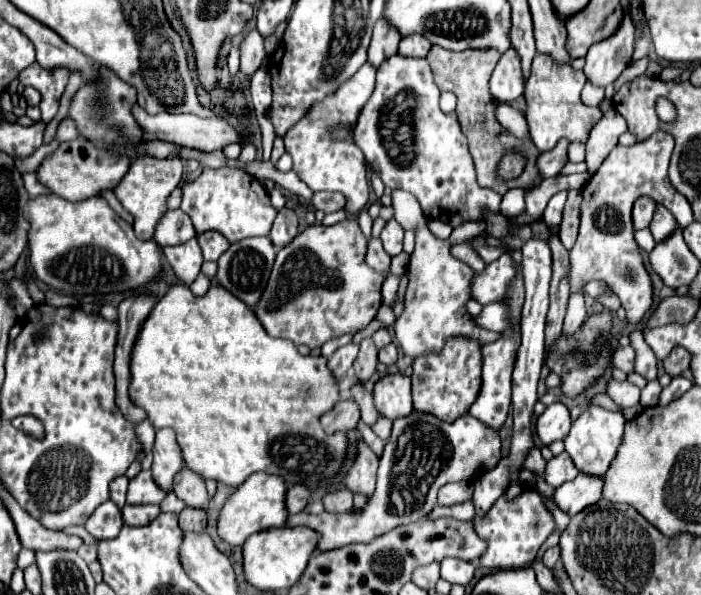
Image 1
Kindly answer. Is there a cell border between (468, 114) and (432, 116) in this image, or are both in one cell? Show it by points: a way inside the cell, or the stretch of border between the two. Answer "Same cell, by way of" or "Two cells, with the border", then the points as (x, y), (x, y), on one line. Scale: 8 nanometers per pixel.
Two cells, with the border (456, 111), (463, 135), (465, 135), (468, 141), (468, 150), (471, 154), (474, 163), (477, 181), (479, 182), (479, 185), (481, 187), (493, 190)

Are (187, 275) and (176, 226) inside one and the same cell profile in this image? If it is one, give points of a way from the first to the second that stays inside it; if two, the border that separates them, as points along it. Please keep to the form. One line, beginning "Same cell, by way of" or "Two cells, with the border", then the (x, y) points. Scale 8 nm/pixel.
Two cells, with the border (161, 249), (168, 246), (182, 245), (183, 243), (187, 243), (187, 241), (193, 239), (193, 237), (196, 237)

